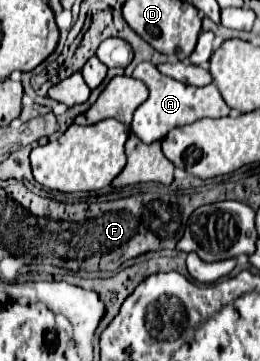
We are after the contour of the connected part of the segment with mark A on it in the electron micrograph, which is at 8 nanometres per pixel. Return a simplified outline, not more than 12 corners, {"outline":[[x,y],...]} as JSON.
{"outline":[[150,61],[132,77],[150,89],[130,131],[144,143],[174,127],[226,117],[216,83],[206,87],[162,75]]}

